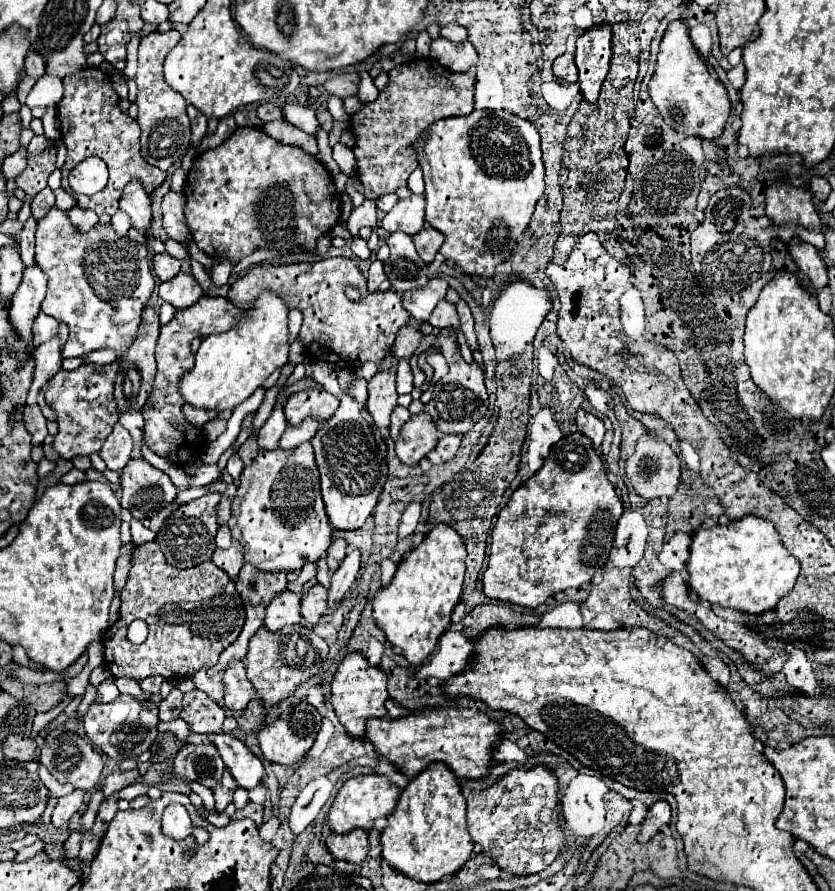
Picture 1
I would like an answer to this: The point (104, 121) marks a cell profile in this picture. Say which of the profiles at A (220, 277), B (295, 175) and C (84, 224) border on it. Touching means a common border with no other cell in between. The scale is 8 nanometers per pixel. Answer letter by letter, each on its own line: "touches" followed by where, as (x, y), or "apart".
A: apart
B: apart
C: touches (89, 209)

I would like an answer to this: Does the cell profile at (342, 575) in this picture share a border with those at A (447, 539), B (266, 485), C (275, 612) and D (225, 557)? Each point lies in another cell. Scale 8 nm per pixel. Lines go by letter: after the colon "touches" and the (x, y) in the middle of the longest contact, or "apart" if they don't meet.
A: apart
B: apart
C: apart
D: apart

